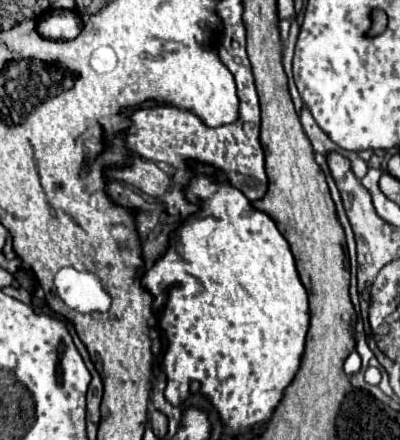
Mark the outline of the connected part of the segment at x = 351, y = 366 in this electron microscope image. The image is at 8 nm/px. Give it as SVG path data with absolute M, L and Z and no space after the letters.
M354 350L351 354L347 357L344 363L344 372L351 376L357 373L362 366L362 361L359 354Z

